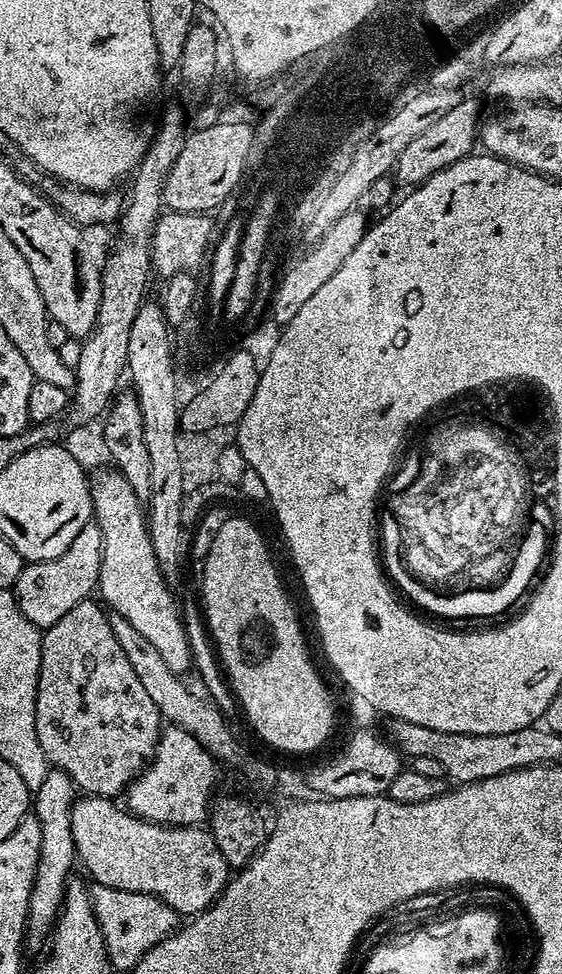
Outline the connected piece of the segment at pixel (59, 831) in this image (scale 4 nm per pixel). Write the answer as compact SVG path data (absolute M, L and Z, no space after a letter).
M50 770L43 779L42 786L38 786L38 790L31 797L30 808L38 820L42 844L28 902L26 932L29 937L49 935L66 887L66 879L70 874L68 870L72 864L77 863L76 847L72 838L72 806L77 796L78 789L65 772Z

